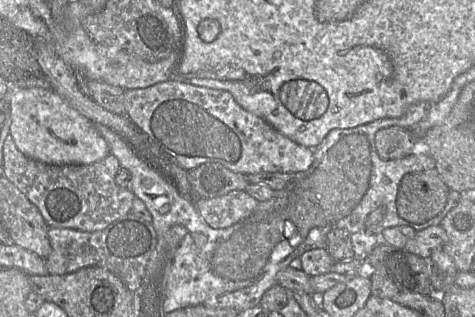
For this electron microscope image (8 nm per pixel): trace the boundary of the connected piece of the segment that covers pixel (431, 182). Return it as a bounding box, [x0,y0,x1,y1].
[398,169,449,224]

